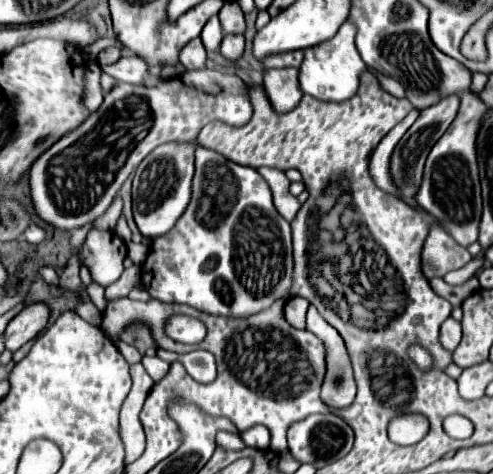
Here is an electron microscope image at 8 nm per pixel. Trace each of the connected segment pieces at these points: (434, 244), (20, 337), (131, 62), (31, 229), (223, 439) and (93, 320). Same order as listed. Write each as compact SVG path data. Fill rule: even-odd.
M430 224L430 232L422 248L422 272L428 280L442 278L452 270L462 268L470 260L470 252L466 248L458 248L458 244L444 232L444 228Z
M32 304L32 306L26 306L20 314L16 314L4 330L6 350L16 352L20 346L30 342L46 326L48 316L50 316L50 310L46 304Z
M126 54L122 60L110 66L102 66L104 72L116 78L116 82L128 82L128 84L142 84L148 78L148 62L140 58L138 54Z
M30 224L28 228L26 228L26 232L24 232L24 238L30 242L30 244L40 244L42 240L44 240L44 230L40 228L40 226L36 226L36 224Z
M218 430L216 432L216 446L224 450L240 450L240 434Z
M84 300L84 302L80 302L78 306L76 306L76 310L74 310L80 318L84 318L86 322L90 322L90 324L94 324L94 326L100 326L102 324L102 316L100 316L100 312L98 312L98 308L90 302L90 300Z

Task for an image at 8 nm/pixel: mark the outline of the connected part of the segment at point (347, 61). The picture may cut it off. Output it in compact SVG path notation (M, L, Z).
M344 22L334 38L318 46L312 46L304 52L304 64L300 66L300 90L304 94L310 94L318 100L344 102L358 92L360 74L368 70L368 66L364 64L364 60L360 58L354 46L354 36L356 36L356 28L352 28L352 22Z

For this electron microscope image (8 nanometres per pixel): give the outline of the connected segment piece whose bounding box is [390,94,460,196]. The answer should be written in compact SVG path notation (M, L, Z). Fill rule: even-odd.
M450 94L446 98L442 98L440 102L436 102L434 106L428 106L420 112L416 124L404 134L404 138L400 140L400 144L396 146L396 152L392 154L392 164L390 164L390 172L392 178L396 182L396 186L402 190L404 196L414 196L416 188L420 186L422 180L422 168L426 162L426 156L430 152L430 148L440 140L440 136L450 128L452 120L456 120L456 114L460 110L460 96Z

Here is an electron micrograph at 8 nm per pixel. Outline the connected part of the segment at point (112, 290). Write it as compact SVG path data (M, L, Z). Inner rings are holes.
M133 265L130 268L125 269L122 276L114 282L114 284L110 284L110 286L106 288L106 298L108 298L108 300L114 300L114 298L124 298L124 296L129 294L135 287L140 275L140 266Z

